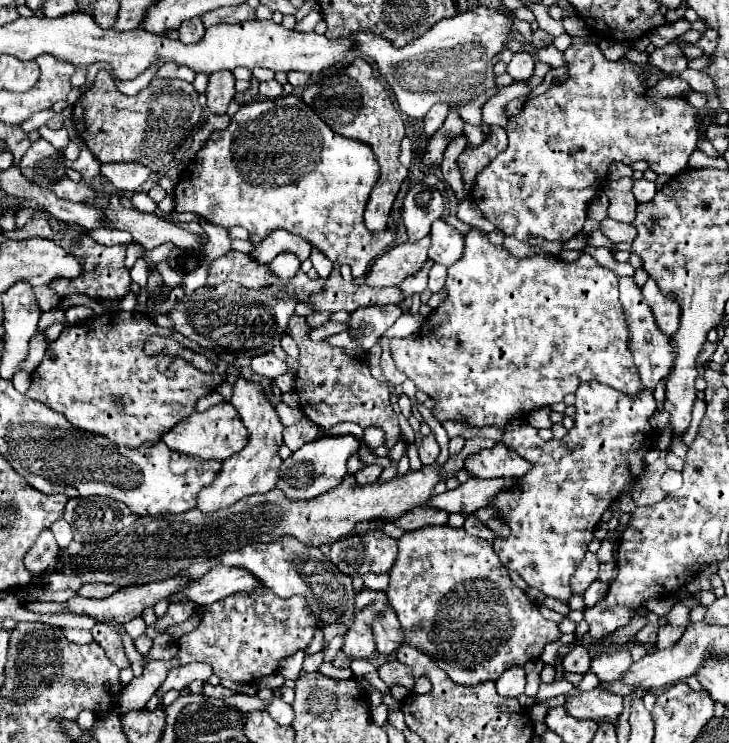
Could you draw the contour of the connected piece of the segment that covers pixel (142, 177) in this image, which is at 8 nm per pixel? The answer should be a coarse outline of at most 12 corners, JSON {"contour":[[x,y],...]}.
{"contour":[[108,163],[102,175],[134,193],[150,171],[140,163]]}

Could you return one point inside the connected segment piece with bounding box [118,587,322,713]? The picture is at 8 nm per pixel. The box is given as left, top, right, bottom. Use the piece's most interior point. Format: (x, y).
(244, 637)

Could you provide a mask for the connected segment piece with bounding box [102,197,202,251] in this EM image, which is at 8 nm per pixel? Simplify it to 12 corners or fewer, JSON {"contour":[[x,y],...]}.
{"contour":[[110,197],[104,227],[128,231],[146,249],[174,243],[200,251],[196,235]]}

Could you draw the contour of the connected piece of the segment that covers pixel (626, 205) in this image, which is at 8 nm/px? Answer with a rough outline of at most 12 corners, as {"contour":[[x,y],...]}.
{"contour":[[632,177],[610,181],[610,219],[634,221]]}

